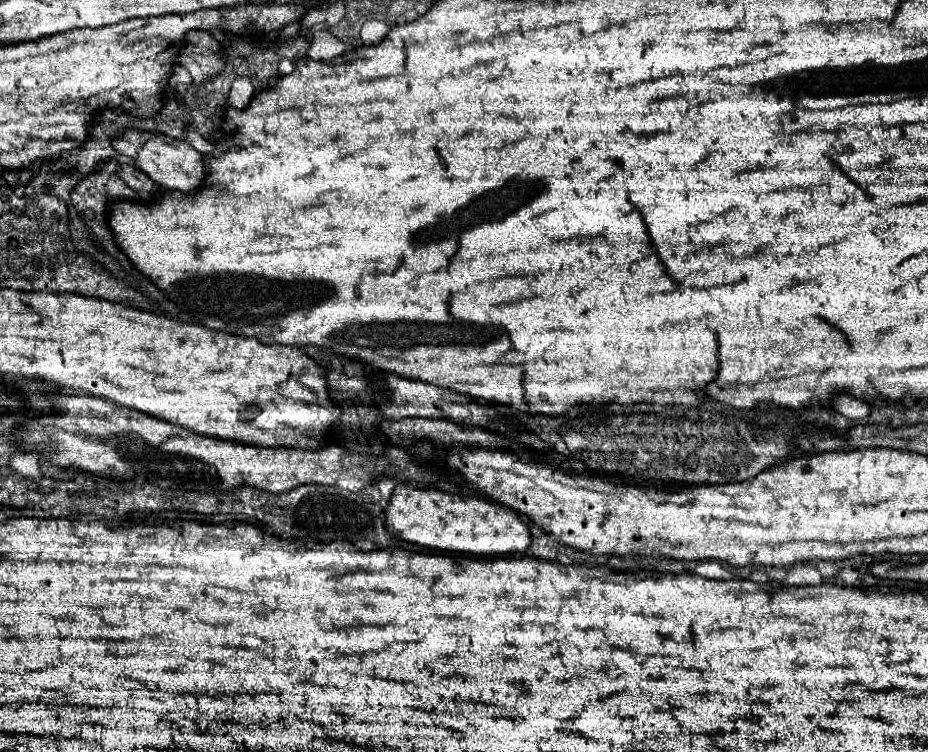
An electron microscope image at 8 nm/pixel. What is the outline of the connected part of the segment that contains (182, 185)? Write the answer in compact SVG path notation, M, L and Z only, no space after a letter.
M123 129L121 135L111 139L113 149L119 155L125 155L135 161L135 167L147 173L155 183L159 183L163 189L179 189L179 191L195 191L201 187L203 177L207 173L203 165L203 155L189 147L187 143L161 135L161 133L151 133L151 131L141 131L141 129Z

